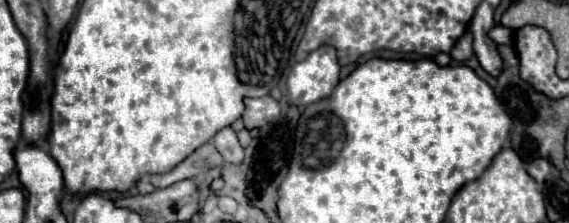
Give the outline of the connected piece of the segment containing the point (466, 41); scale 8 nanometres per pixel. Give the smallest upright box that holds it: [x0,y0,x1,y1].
[450,29,474,61]

